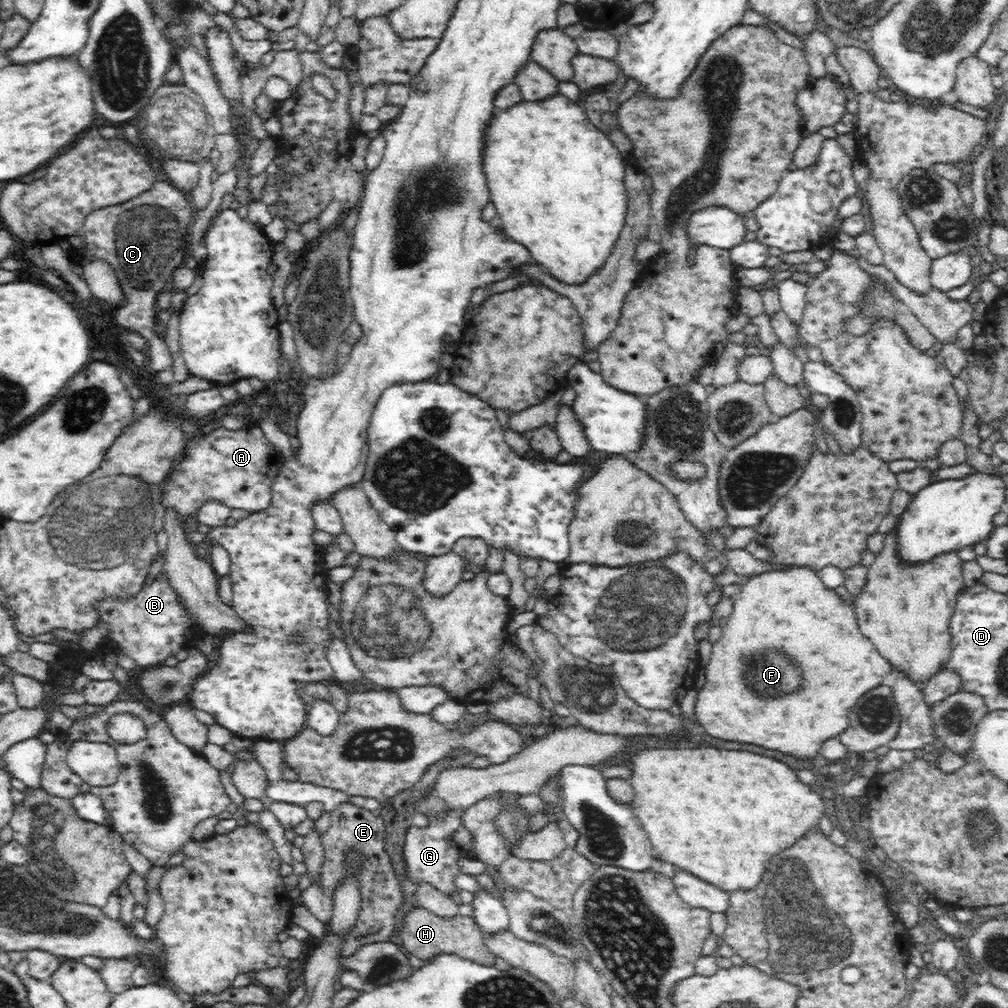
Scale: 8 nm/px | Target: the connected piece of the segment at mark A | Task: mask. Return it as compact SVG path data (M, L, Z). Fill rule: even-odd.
M256 424L240 430L216 428L208 434L188 437L184 458L179 464L172 464L161 502L164 508L176 507L182 522L188 529L193 525L198 507L205 501L217 500L232 508L241 508L251 513L270 508L272 484L280 472L281 459L274 445Z

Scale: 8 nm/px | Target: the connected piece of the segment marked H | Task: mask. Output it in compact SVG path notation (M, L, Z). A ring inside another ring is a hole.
M416 904L412 910L404 914L404 918L400 922L398 938L402 940L401 947L407 954L415 955L424 961L445 952L462 955L478 964L494 965L495 956L487 951L483 943L483 931L475 924L473 916L468 917L460 914L453 917L438 916Z

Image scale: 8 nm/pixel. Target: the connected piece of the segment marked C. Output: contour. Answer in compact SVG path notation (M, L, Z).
M165 179L154 182L152 188L141 192L136 198L126 202L92 211L86 218L82 235L90 256L108 262L115 271L115 276L121 286L121 293L124 295L122 302L116 306L113 317L120 326L138 332L140 337L147 340L148 362L155 365L156 373L164 372L163 366L169 366L168 372L174 368L174 358L168 350L166 343L162 341L161 335L155 331L154 324L157 324L157 309L146 308L154 306L158 300L158 294L172 285L173 272L180 266L184 266L187 251L193 247L194 237L191 234L190 226L193 223L195 208L193 203L186 200L180 189L165 181Z

